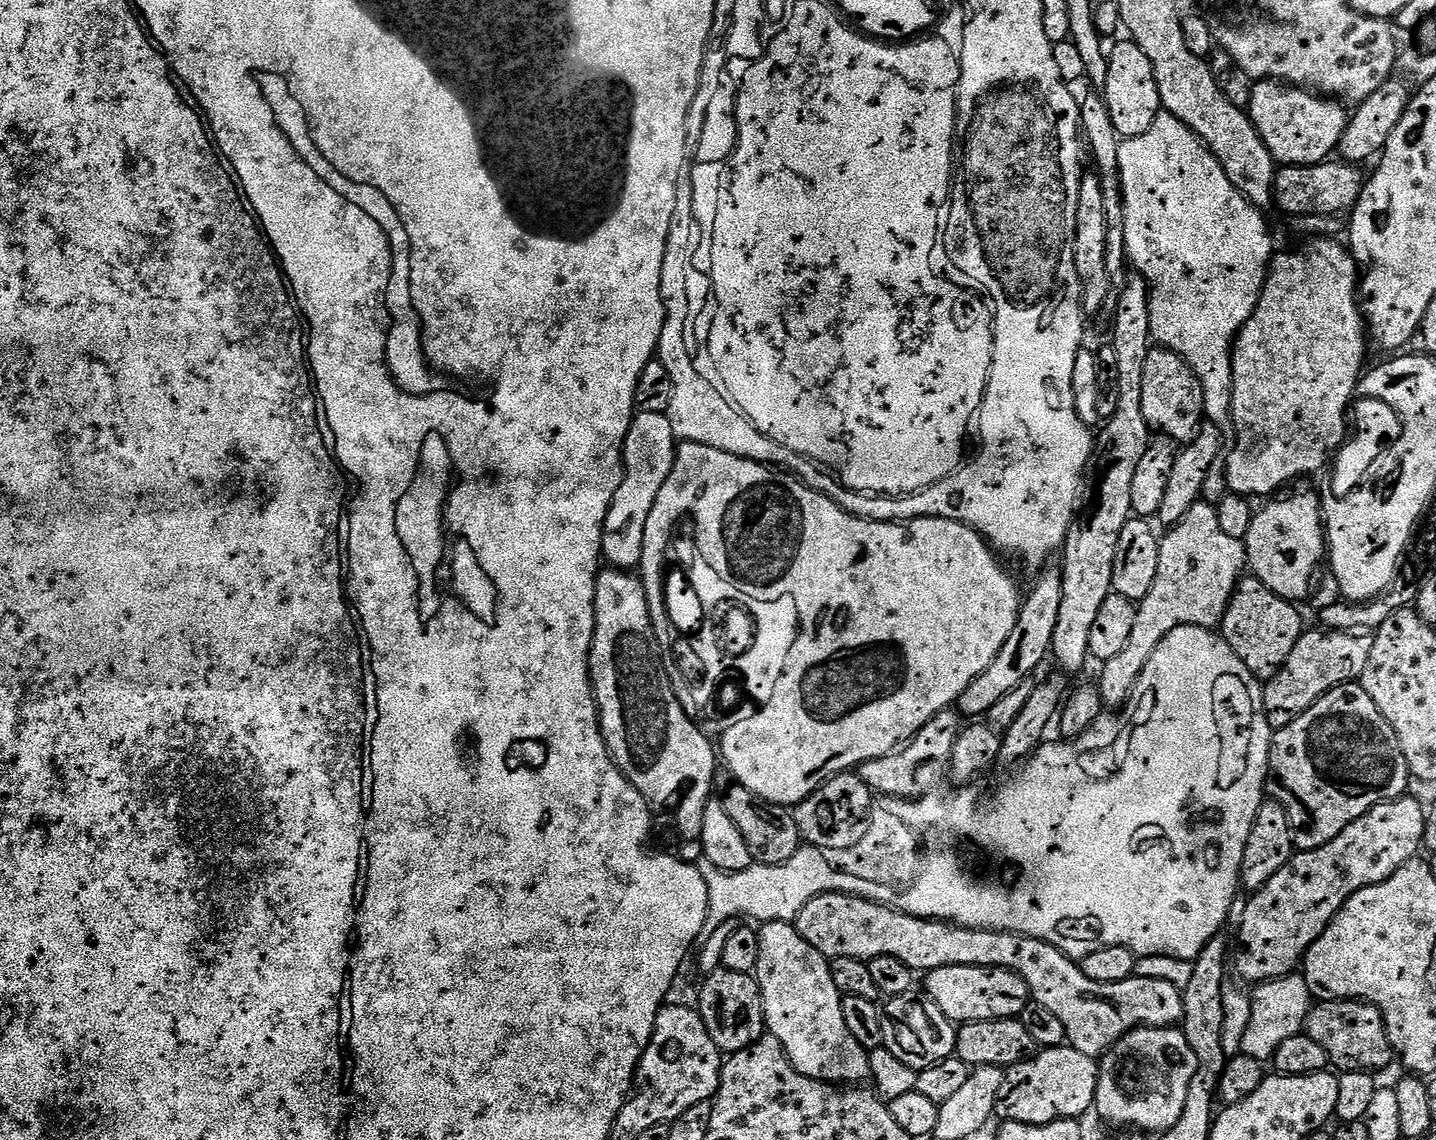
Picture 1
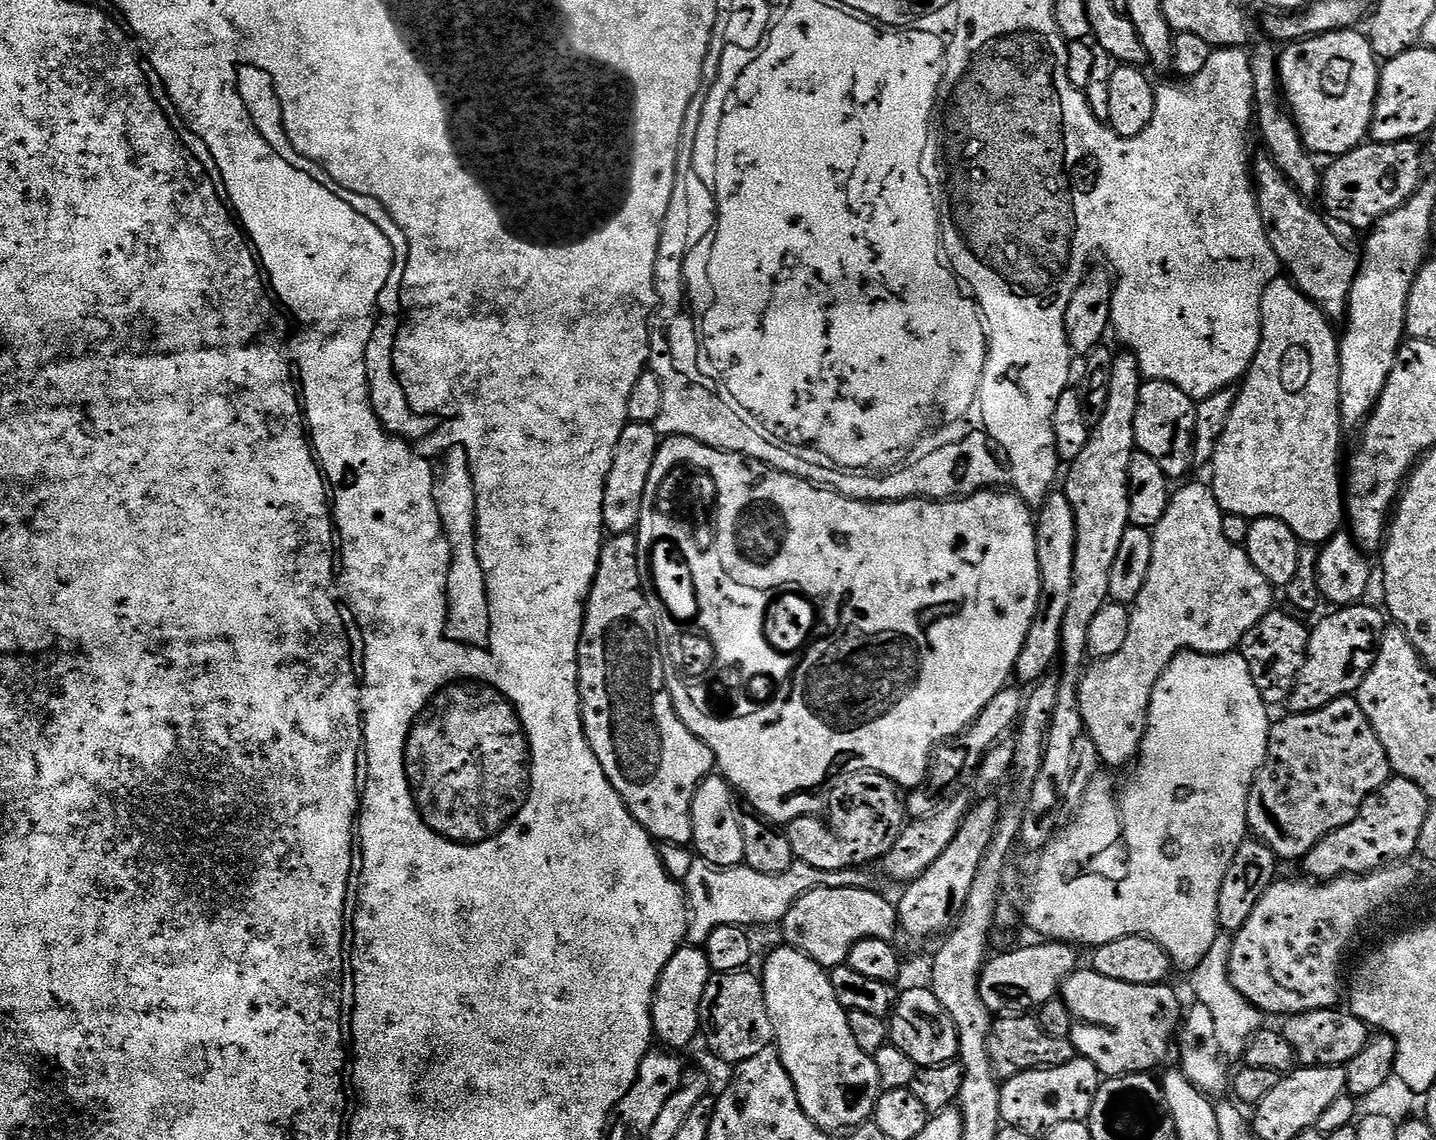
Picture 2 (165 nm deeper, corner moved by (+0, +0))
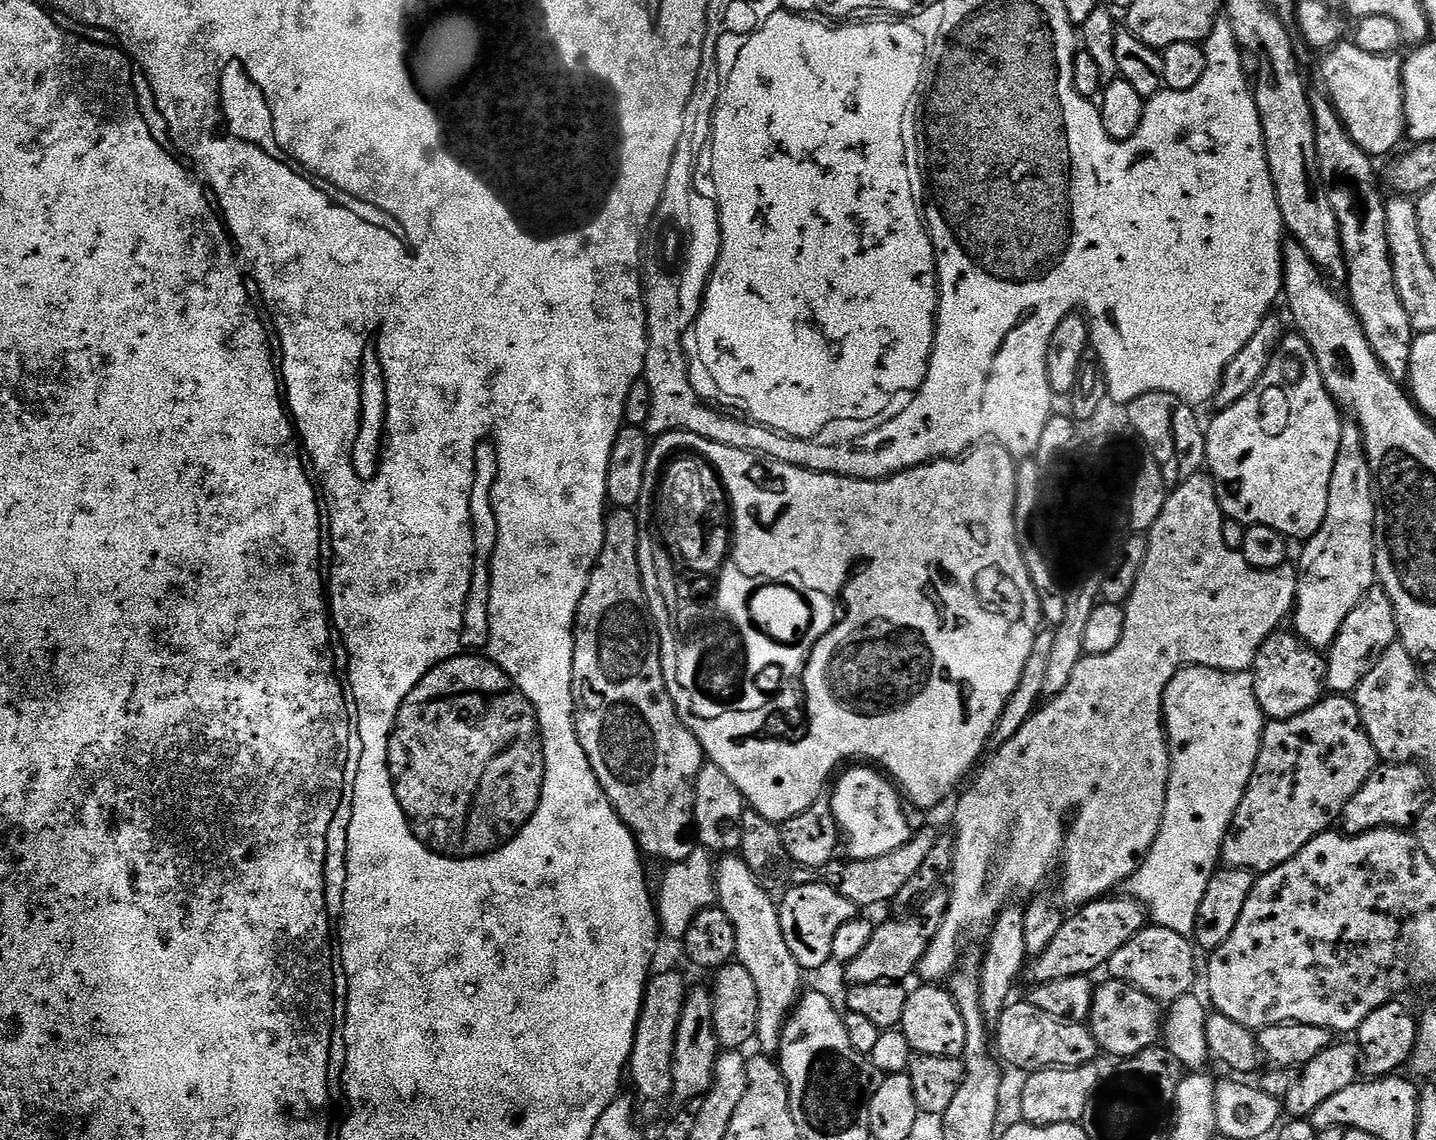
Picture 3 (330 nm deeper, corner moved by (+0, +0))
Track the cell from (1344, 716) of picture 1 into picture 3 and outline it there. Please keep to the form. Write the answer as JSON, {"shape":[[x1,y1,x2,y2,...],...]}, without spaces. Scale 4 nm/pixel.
{"shape":[[1328,694,1324,699,1306,710,1302,714,1298,714,1294,718,1286,718,1285,720,1268,720,1264,726,1264,733,1260,739,1260,753,1256,759,1256,765,1252,771,1250,782,1246,786,1246,794,1242,798,1242,802,1238,806,1238,810,1232,819,1232,825,1228,828,1228,833,1224,839,1224,845,1220,851,1220,859,1227,867,1230,868,1246,868,1253,874,1263,874,1274,870,1278,866,1282,866,1290,858,1294,858,1308,845,1315,836,1321,836,1323,832,1329,831,1333,827,1332,824,1341,819,1344,815,1344,807,1346,802,1350,802,1350,798,1354,798,1354,794,1358,794,1358,790,1362,790,1362,786,1370,778,1370,774,1378,767,1378,757,1374,746,1370,742,1370,738,1364,729,1364,723,1360,717,1360,711,1356,705,1355,699,1349,698,1344,694]]}

